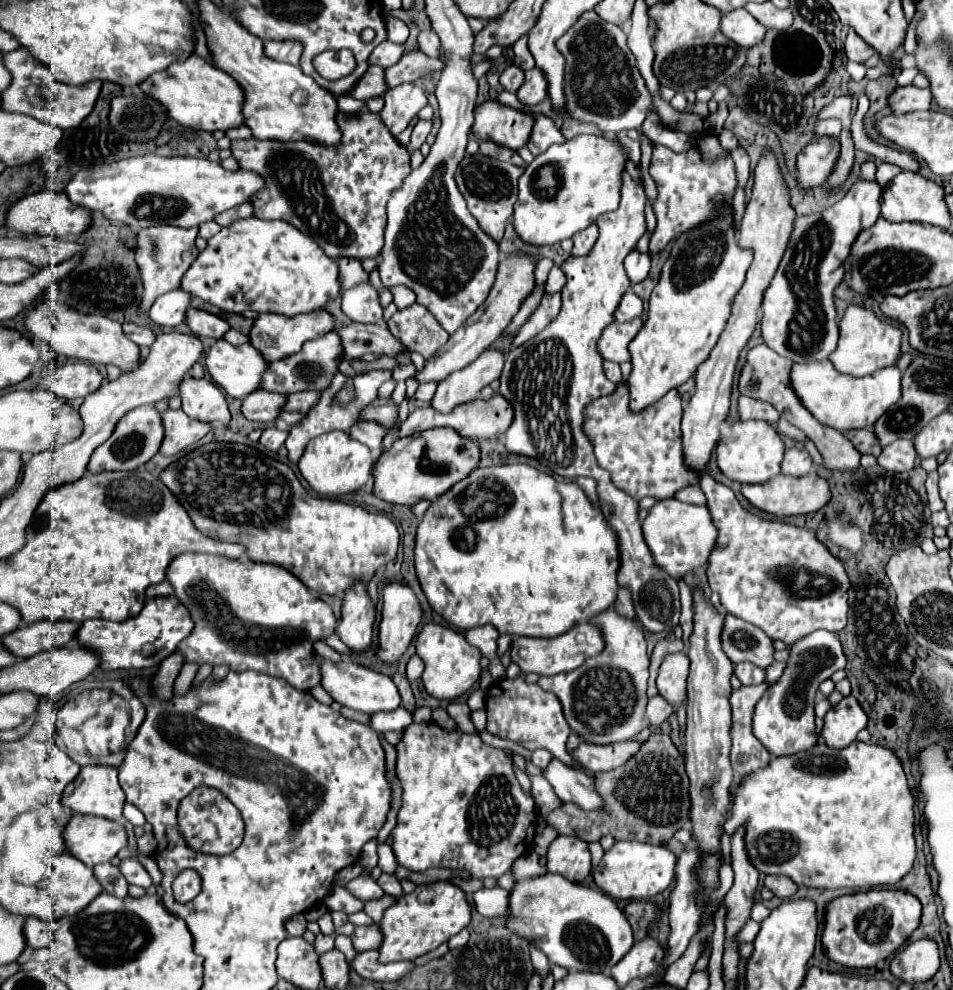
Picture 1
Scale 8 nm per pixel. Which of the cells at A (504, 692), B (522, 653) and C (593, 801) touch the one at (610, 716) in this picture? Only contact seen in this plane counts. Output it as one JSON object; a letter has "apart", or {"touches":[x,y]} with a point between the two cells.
{"A":{"touches":[560,704]},"B":{"touches":[588,657]},"C":"apart"}

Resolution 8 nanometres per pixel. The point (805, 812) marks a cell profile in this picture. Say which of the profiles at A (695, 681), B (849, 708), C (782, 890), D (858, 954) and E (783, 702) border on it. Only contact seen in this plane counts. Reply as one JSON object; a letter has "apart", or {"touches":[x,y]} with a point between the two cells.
{"A":{"touches":[730,791]},"B":{"touches":[837,748]},"C":{"touches":[785,875]},"D":{"touches":[877,887]},"E":{"touches":[796,752]}}

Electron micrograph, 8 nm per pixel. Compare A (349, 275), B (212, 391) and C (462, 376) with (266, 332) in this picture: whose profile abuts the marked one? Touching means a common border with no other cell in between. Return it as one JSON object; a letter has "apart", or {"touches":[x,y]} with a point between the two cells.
{"A":"apart","B":"apart","C":"apart"}

